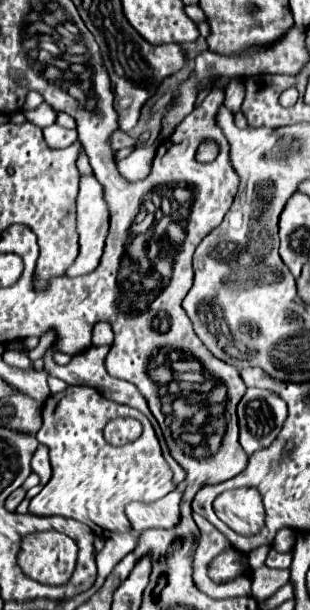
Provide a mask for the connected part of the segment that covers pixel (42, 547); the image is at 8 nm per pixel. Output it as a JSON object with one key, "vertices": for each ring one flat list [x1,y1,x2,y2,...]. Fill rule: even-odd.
{"vertices":[[32,533,22,541,18,565,22,571,50,585,62,585,70,579,76,563,76,545,62,533]]}

